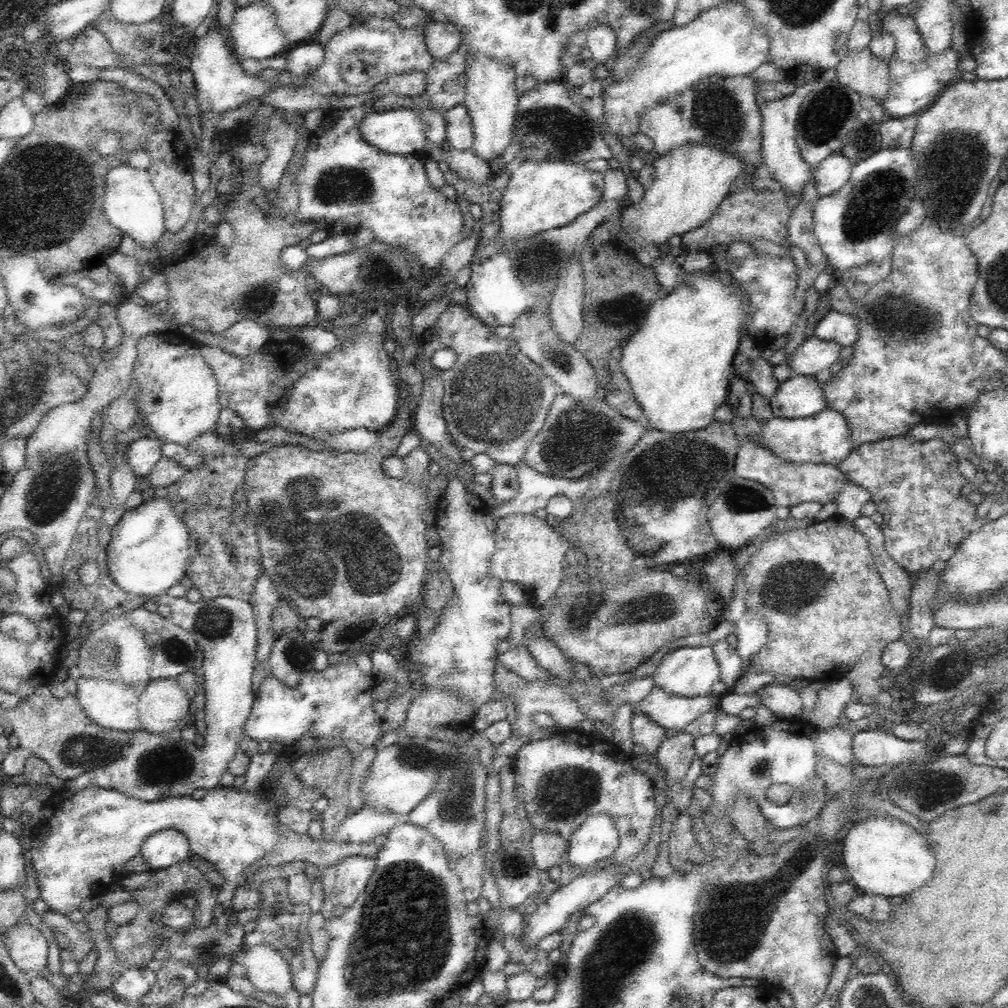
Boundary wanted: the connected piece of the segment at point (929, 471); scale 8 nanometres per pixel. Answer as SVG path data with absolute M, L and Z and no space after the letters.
M908 432L853 447L852 452L838 466L852 483L868 490L871 501L876 504L876 510L883 516L880 527L884 533L887 553L912 576L931 569L937 560L948 560L960 542L977 527L977 507L963 498L961 492L968 481L957 469L950 469L950 462L956 459L956 452L942 438L918 442Z

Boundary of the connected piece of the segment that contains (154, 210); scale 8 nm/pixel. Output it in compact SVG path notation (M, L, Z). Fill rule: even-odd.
M121 164L108 172L105 182L103 210L110 223L122 231L124 236L134 239L137 245L148 250L155 248L165 234L165 212L146 167Z

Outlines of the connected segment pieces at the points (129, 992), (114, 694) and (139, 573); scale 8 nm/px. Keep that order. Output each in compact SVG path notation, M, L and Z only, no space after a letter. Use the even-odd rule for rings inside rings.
M147 965L128 967L122 970L120 978L114 982L113 990L122 998L136 1003L156 982L156 974Z
M79 678L77 680L78 690L77 698L87 717L95 723L102 726L103 729L110 730L143 730L140 720L137 719L137 705L140 694L143 692L143 686L136 688L127 688L124 683L110 682L106 679Z
M148 494L141 506L125 512L111 528L111 540L106 550L106 567L112 580L128 594L134 592L138 596L152 596L152 598L166 594L170 586L176 584L186 574L188 561L188 529L166 498L155 498Z

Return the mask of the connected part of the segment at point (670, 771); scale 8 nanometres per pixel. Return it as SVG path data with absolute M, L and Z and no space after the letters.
M684 731L666 738L655 754L658 766L665 775L665 788L680 783L685 777L697 754L694 749L695 739Z

